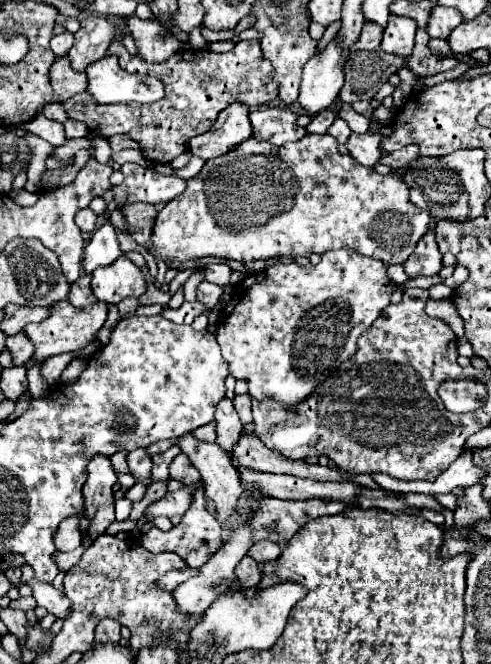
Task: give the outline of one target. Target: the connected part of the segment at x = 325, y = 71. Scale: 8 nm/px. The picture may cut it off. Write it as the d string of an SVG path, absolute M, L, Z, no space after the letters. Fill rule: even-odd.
M338 39L330 41L324 53L316 53L306 65L300 81L300 97L298 103L306 111L306 115L314 117L316 113L328 109L338 91L344 85L344 59L342 49L338 47Z

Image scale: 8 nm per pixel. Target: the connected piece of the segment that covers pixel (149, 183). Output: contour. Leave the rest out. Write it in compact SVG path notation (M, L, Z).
M136 163L122 165L124 183L114 187L114 201L118 207L130 205L130 203L168 203L176 199L186 189L186 181L176 175L162 175L154 169L144 169Z

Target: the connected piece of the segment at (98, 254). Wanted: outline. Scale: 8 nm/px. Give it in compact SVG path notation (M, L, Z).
M110 223L102 225L100 229L94 231L90 243L84 249L84 261L82 261L82 273L92 273L98 267L108 267L112 265L118 257L122 255L116 231Z

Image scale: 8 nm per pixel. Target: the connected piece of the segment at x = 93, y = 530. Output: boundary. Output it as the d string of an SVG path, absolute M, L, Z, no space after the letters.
M96 457L88 465L88 481L84 483L84 517L90 521L88 537L96 541L114 521L112 485L118 481L108 457Z

